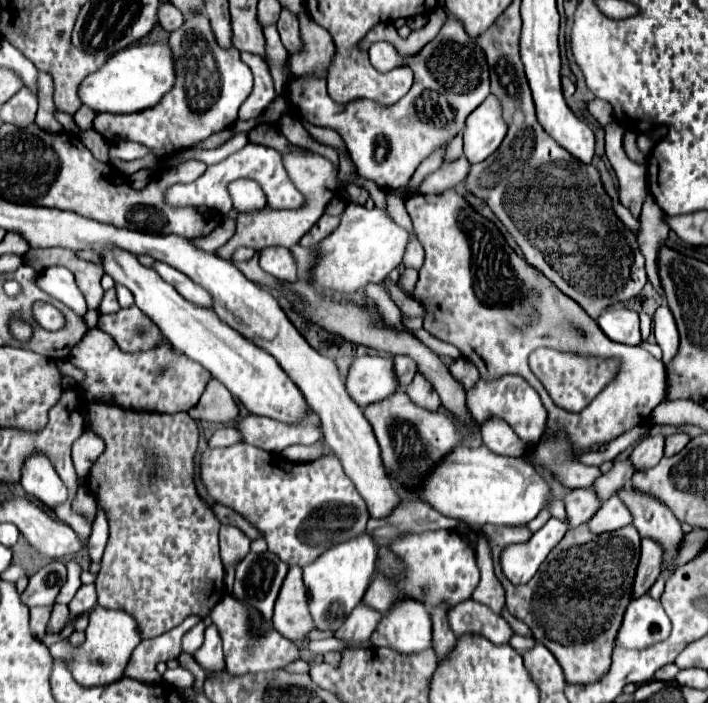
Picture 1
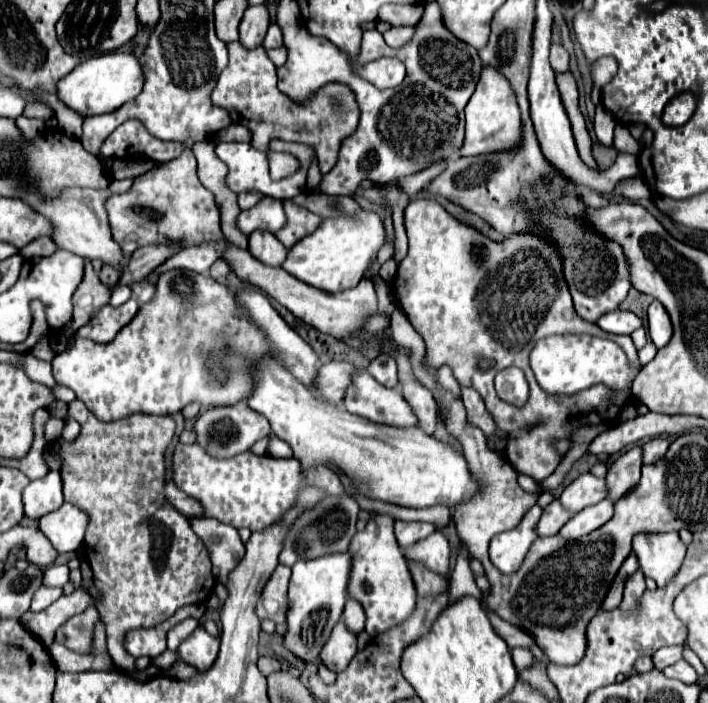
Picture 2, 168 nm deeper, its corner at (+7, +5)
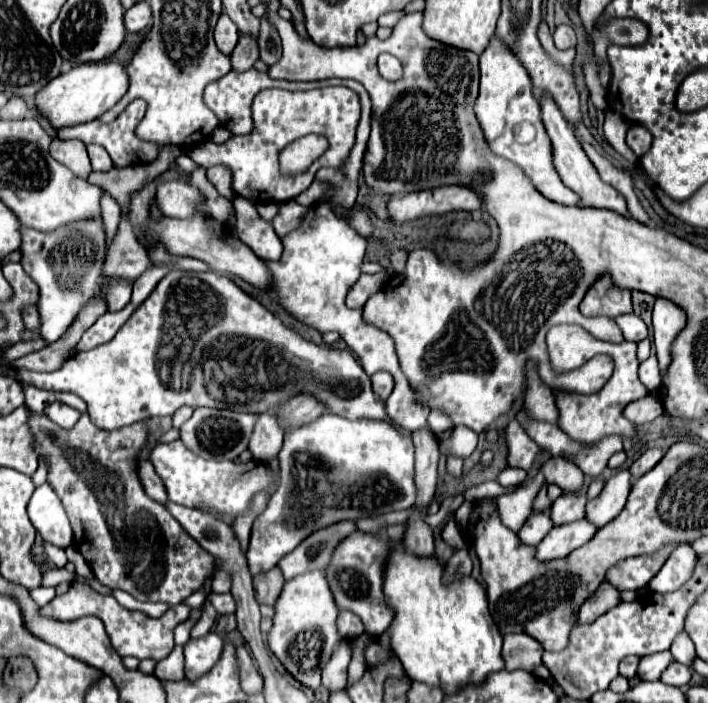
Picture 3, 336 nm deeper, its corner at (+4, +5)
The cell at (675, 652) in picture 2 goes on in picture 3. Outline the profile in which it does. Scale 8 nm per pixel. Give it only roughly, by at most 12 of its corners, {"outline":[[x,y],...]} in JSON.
{"outline":[[670,650],[644,656],[640,680],[658,680],[672,664]]}

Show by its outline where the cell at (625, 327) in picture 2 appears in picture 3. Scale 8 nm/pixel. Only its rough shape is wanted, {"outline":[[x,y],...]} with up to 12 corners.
{"outline":[[636,314],[614,320],[626,340],[640,342],[648,336],[644,320]]}

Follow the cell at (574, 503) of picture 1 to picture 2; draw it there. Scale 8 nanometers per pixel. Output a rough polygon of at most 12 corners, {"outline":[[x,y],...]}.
{"outline":[[553,500],[541,514],[537,536],[553,536],[571,514]]}

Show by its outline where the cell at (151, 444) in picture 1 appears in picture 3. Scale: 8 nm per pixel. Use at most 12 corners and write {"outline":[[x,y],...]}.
{"outline":[[32,412],[96,580],[184,602],[214,558],[138,478],[146,422]]}

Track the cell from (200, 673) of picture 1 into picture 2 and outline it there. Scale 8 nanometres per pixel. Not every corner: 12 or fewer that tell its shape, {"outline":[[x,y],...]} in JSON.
{"outline":[[165,650],[151,660],[153,666],[163,670],[177,660],[177,654]]}

